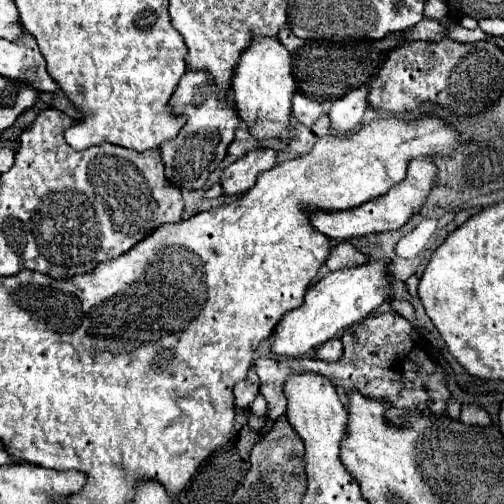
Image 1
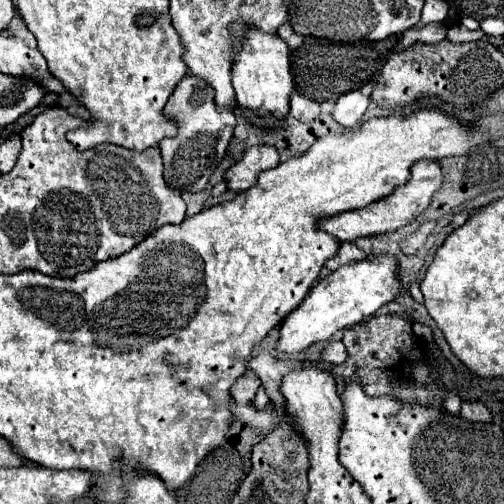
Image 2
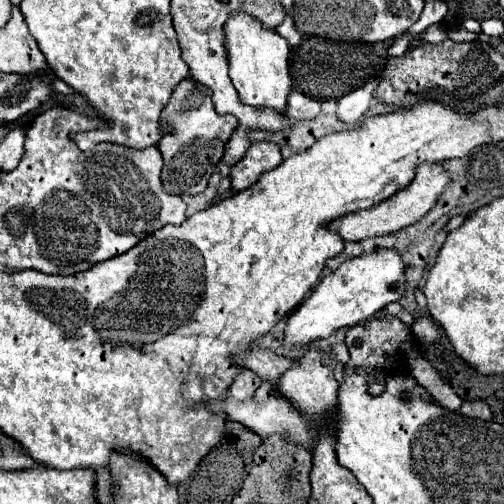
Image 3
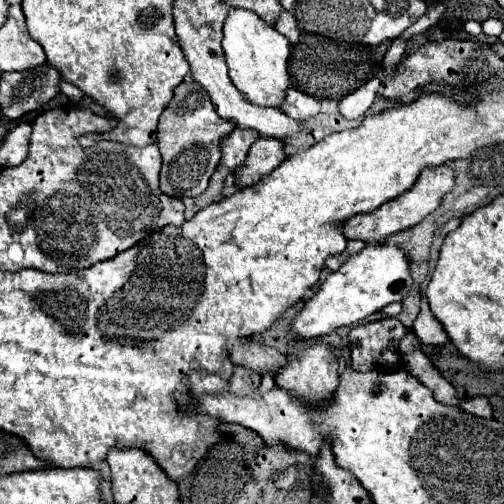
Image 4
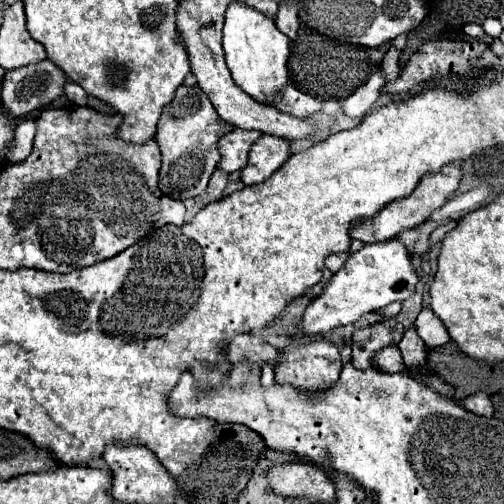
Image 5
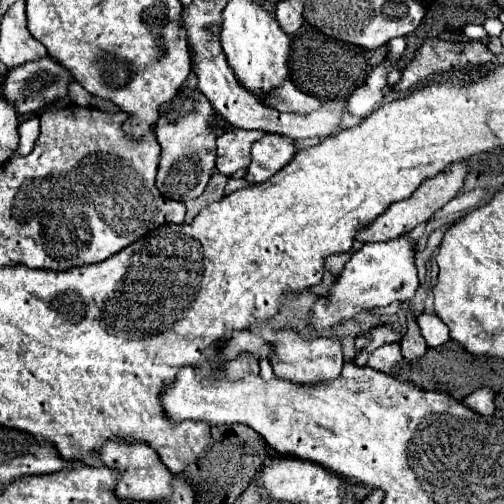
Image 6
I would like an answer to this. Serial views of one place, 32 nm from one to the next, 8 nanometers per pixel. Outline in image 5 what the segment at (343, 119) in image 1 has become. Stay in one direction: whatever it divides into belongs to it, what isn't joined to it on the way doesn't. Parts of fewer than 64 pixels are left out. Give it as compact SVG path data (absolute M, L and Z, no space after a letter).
M378 68L376 72L372 72L372 76L368 78L368 82L364 84L364 86L360 86L354 94L350 94L344 102L342 102L342 108L344 108L344 112L348 114L348 116L356 116L356 118L364 118L370 110L372 110L372 106L374 106L374 102L380 98L380 90L384 88L384 84L386 84L386 78L384 78L384 70L382 68Z

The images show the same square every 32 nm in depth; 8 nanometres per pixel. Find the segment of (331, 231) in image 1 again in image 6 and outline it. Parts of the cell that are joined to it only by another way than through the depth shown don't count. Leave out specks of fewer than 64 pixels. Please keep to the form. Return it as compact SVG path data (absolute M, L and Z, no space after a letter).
M456 162L456 164L450 164L448 168L444 168L444 172L440 172L438 176L430 178L430 180L424 180L424 184L420 184L420 188L414 192L414 196L410 196L408 200L400 200L396 204L392 204L388 208L388 212L384 212L380 216L380 220L376 218L364 232L360 232L356 238L360 242L386 242L386 240L394 240L410 230L414 230L418 224L422 222L428 222L434 212L438 212L440 208L444 208L458 192L460 188L464 186L464 180L468 176L468 164L466 162Z

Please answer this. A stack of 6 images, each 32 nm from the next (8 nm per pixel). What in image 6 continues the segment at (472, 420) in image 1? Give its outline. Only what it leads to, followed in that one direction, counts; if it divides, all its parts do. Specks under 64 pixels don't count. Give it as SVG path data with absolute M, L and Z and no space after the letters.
M480 388L476 392L472 392L468 398L464 398L464 404L472 410L476 410L478 414L490 416L494 412L494 398L496 398L496 390L494 388Z

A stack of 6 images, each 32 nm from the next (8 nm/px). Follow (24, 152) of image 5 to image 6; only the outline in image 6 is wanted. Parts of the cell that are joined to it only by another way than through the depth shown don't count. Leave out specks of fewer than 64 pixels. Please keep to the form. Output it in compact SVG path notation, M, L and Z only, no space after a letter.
M38 116L24 120L20 124L20 146L18 146L16 154L24 154L24 136L34 138L34 136L38 136L38 132L40 132L40 118Z

